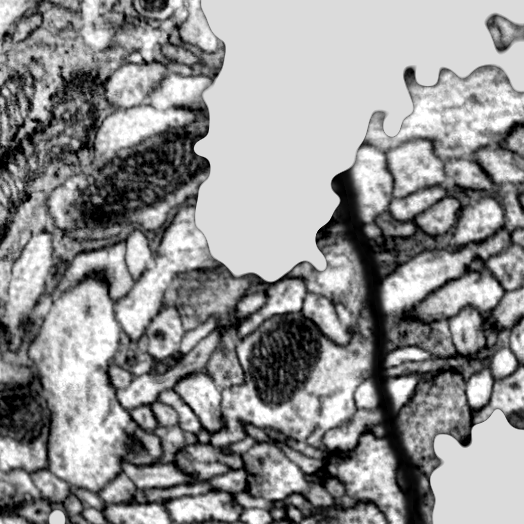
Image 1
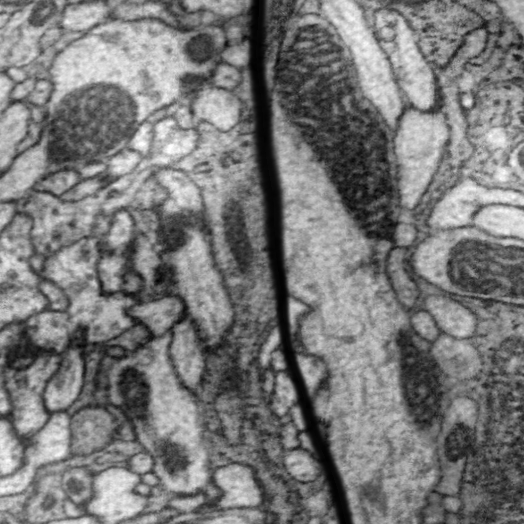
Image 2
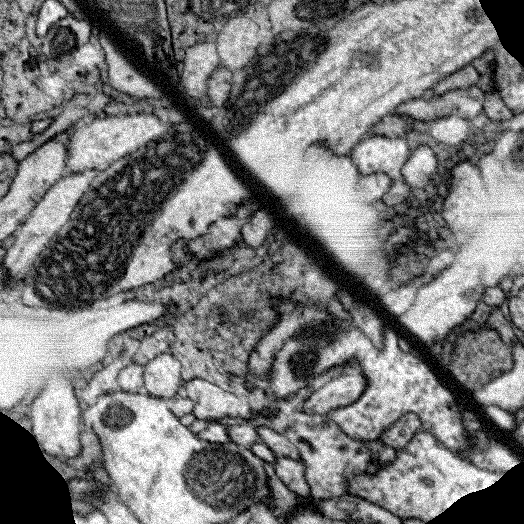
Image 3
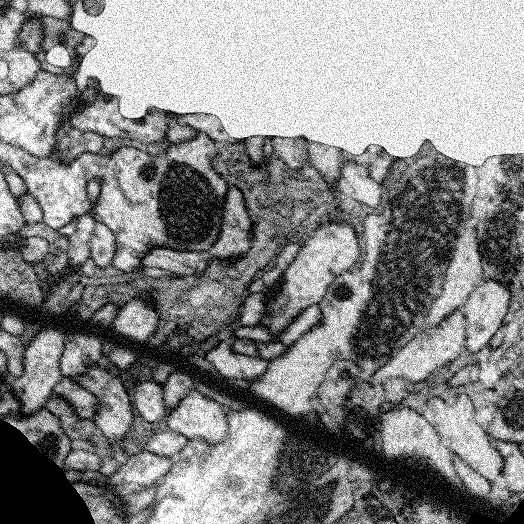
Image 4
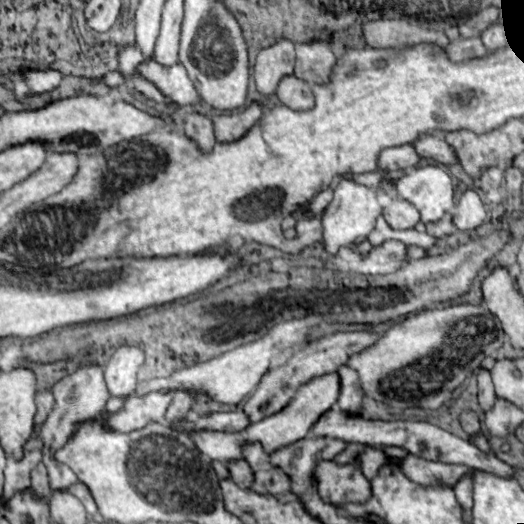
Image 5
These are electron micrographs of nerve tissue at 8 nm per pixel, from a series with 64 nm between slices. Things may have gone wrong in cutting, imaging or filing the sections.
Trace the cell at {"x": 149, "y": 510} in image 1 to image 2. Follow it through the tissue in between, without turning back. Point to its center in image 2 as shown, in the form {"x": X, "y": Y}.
{"x": 11, "y": 128}

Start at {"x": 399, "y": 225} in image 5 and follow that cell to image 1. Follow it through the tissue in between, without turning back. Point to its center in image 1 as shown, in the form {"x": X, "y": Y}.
{"x": 405, "y": 209}

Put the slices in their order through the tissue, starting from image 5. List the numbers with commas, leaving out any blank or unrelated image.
5, 2, 3, 4, 1

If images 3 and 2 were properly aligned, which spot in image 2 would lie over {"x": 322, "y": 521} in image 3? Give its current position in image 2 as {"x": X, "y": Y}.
{"x": 5, "y": 188}

